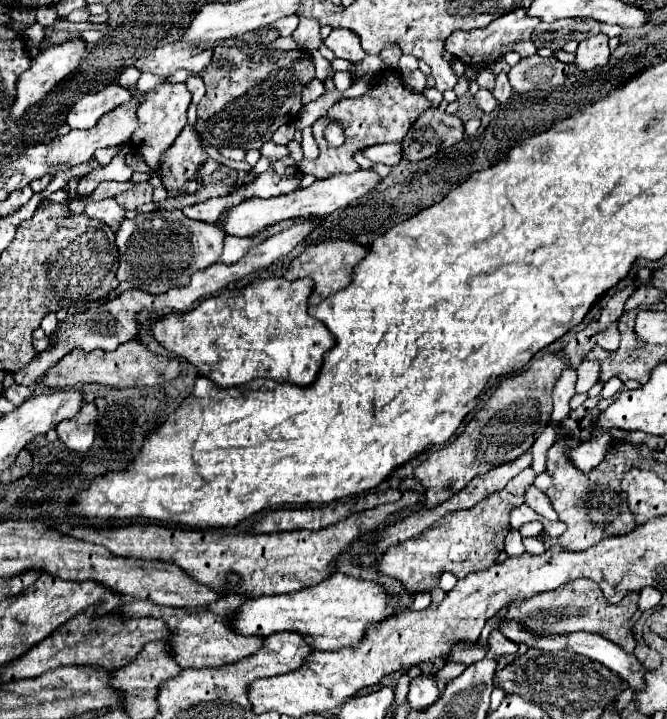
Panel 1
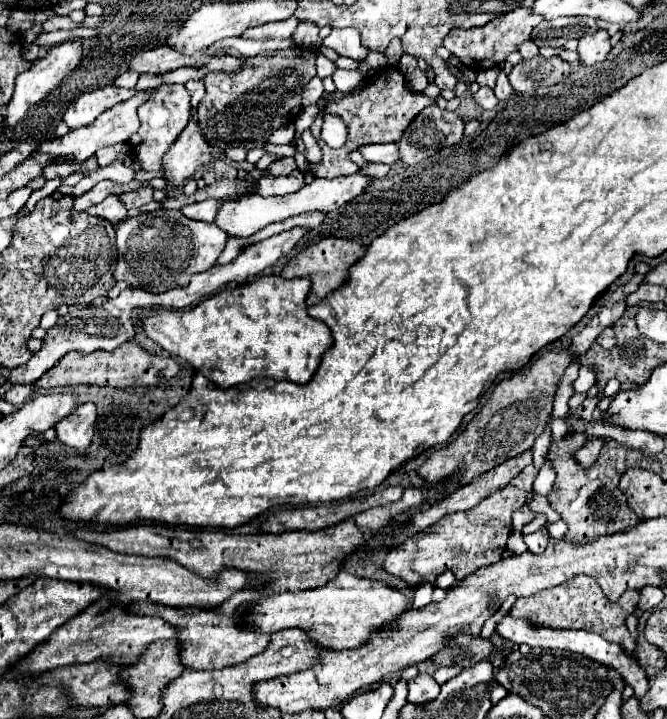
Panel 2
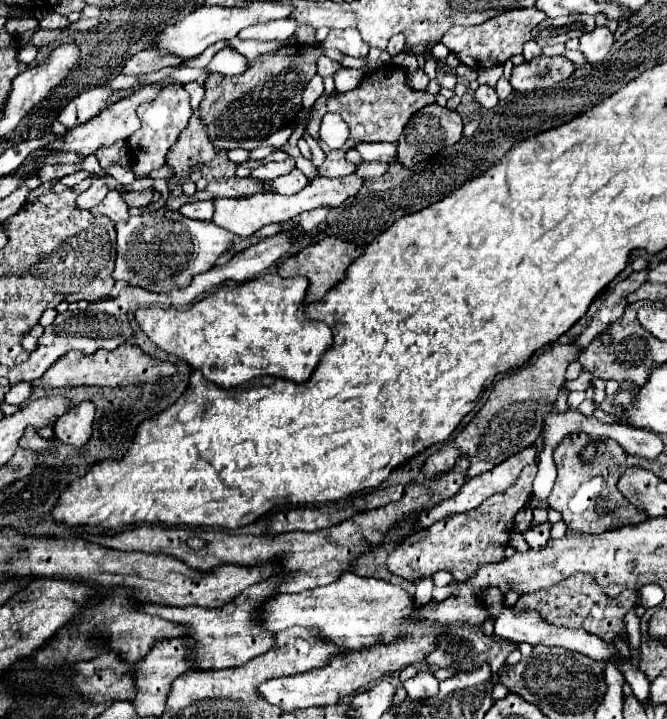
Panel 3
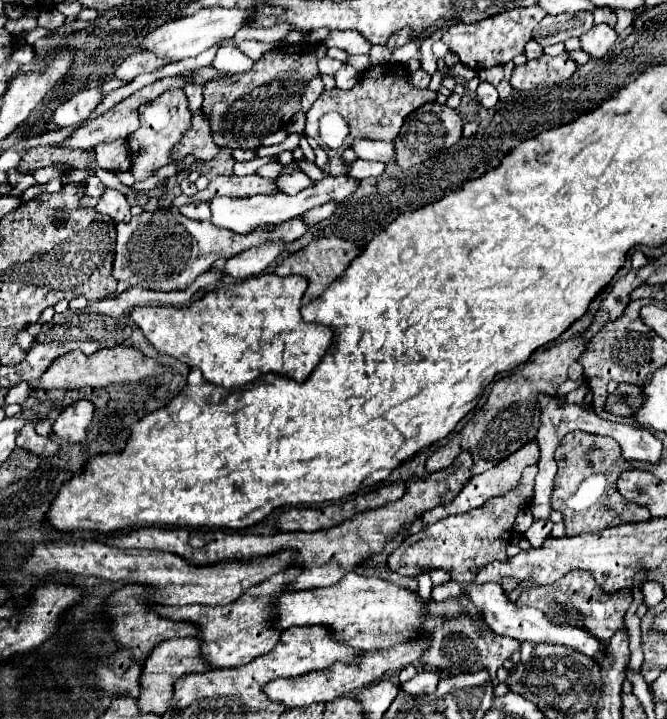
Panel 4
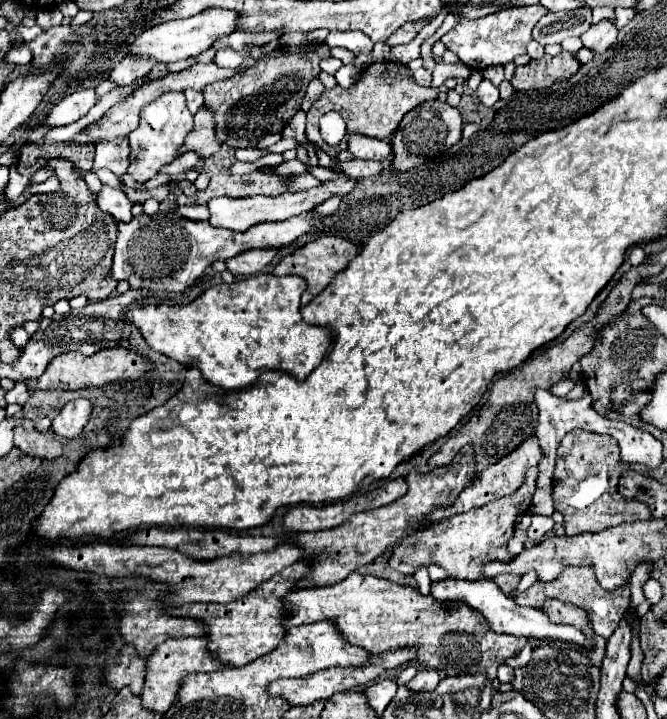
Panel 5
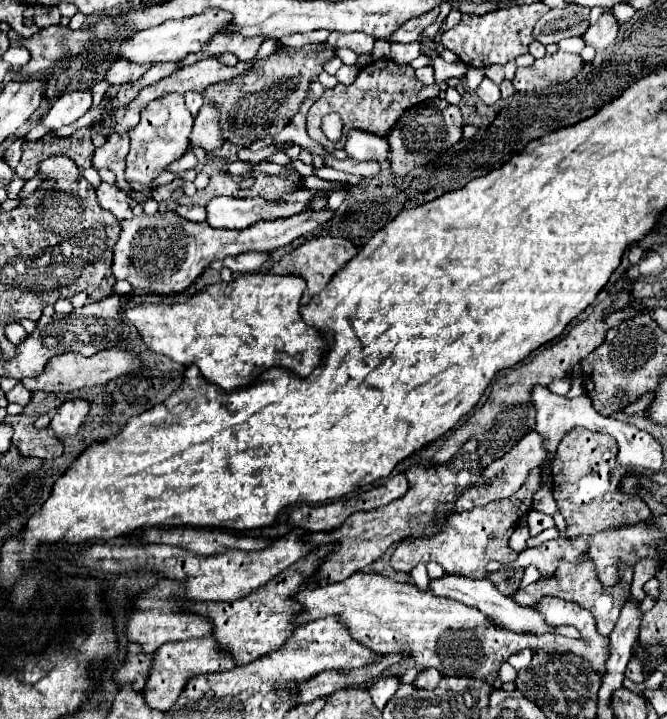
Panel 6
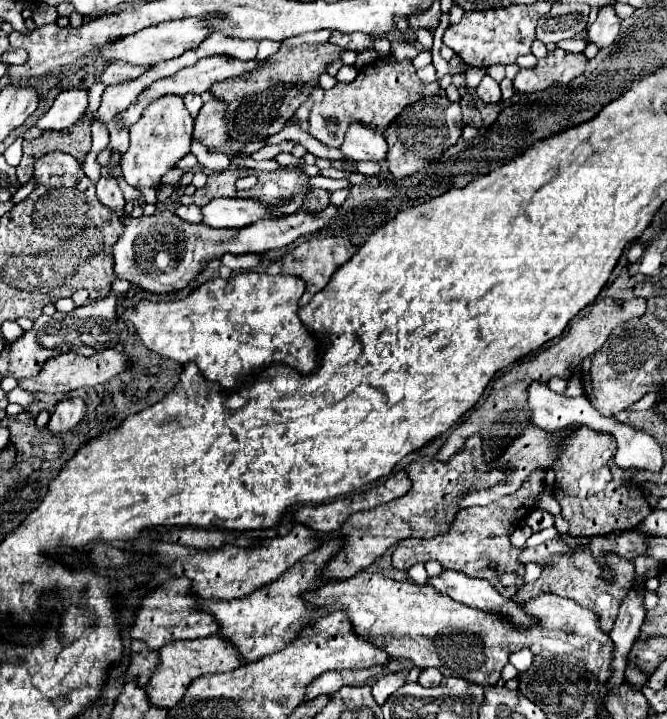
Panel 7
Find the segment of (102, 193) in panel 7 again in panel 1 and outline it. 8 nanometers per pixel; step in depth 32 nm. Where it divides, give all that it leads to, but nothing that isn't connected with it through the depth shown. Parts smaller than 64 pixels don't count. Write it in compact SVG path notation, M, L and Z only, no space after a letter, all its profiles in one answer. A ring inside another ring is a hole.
M106 198L106 200L100 200L100 202L88 202L84 212L90 218L106 222L112 230L118 230L120 222L126 218L126 210L120 208L120 204L116 204L116 198Z

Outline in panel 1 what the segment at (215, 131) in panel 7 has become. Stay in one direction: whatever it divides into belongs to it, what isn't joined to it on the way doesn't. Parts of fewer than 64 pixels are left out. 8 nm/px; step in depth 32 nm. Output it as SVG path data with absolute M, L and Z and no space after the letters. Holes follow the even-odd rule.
M188 124L160 160L160 178L164 182L164 188L182 190L188 180L196 178L206 158L208 154L202 146L200 134L196 132L196 126Z

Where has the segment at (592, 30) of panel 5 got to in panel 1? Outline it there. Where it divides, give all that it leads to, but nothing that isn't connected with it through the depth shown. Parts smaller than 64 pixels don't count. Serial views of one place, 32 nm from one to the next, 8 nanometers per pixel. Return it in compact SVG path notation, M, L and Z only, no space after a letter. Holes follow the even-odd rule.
M600 32L578 44L576 64L580 70L592 70L596 66L604 66L608 62L608 56L610 56L608 36L604 32Z

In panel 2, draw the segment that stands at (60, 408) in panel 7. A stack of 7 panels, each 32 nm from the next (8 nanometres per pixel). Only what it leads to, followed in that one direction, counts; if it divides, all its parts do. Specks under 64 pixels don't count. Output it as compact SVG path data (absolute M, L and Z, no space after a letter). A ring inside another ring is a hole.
M86 402L72 412L72 416L66 416L56 424L58 440L66 446L72 446L76 450L86 450L94 436L94 420L96 420L96 406Z

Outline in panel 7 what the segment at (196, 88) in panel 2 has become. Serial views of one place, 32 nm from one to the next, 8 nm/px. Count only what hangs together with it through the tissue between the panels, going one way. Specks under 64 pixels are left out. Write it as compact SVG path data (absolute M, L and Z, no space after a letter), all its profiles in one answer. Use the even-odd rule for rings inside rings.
M188 94L188 96L184 96L184 104L186 104L186 110L190 112L190 116L196 118L204 102L202 102L202 98L198 94Z

